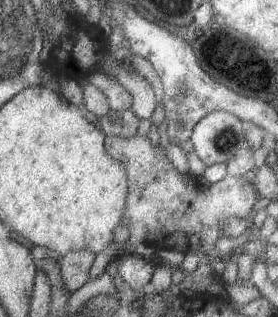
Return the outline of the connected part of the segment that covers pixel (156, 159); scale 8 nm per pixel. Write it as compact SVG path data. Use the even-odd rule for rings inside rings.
M137 134L126 138L105 136L104 148L122 165L127 176L125 215L129 219L129 238L124 253L132 252L139 243L151 245L153 249L181 248L183 253L195 253L199 257L217 253L215 240L217 236L225 236L219 230L220 221L229 216L247 220L259 197L250 181L229 174L199 192L195 178L177 173L172 162L166 158L164 148L160 145L159 148L153 147L147 137Z

